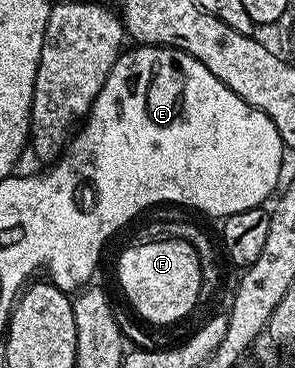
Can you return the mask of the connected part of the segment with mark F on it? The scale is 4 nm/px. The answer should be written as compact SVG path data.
M145 238L142 244L133 244L121 252L117 260L117 280L129 299L129 304L149 324L173 324L181 320L197 304L201 296L201 260L195 250L182 240L154 240Z

